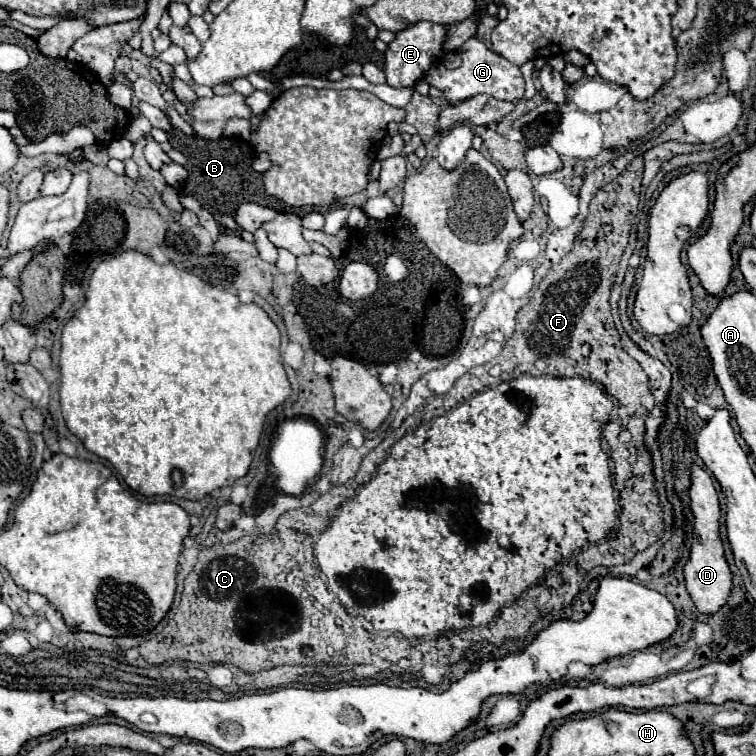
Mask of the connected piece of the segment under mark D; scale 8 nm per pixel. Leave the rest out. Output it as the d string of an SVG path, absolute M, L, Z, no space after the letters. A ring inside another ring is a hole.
M692 465L690 499L692 499L692 513L696 517L696 523L694 523L694 541L692 541L690 561L684 567L686 589L688 589L696 609L704 615L712 615L726 603L726 599L732 591L732 573L726 563L724 547L722 547L722 539L720 539L720 515L722 515L720 501L718 501L712 477L698 465Z

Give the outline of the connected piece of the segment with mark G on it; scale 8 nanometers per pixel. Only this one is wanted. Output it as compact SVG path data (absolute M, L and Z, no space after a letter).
M472 37L462 45L458 53L462 58L462 65L458 69L448 69L443 64L436 63L436 65L432 65L432 69L428 69L428 73L424 73L424 81L432 87L438 87L448 105L456 105L456 103L466 101L466 99L474 97L478 93L486 93L494 99L512 101L512 103L522 99L522 95L524 95L524 77L522 77L520 69L516 65L512 65L510 61L506 61L504 57L500 57L498 53L490 51L486 47L486 43Z

